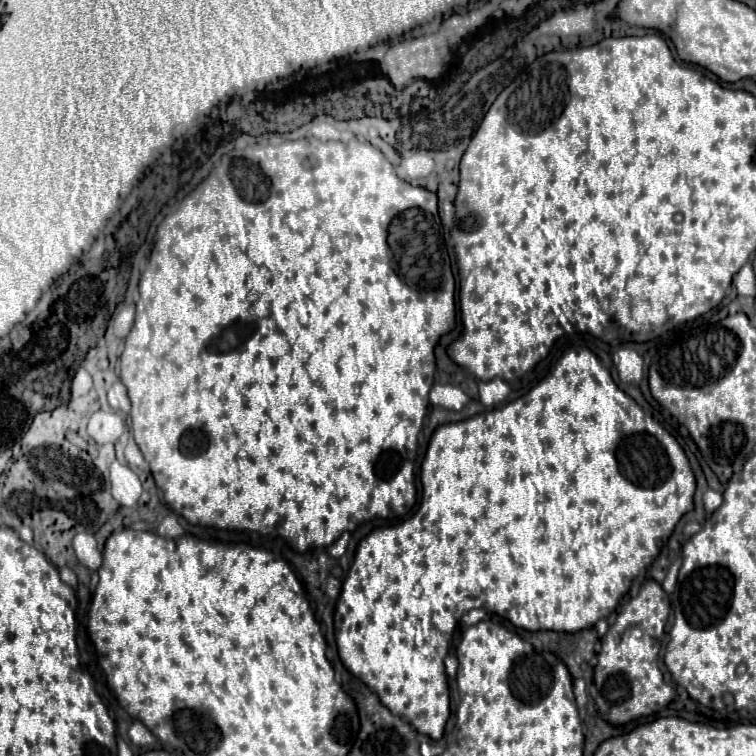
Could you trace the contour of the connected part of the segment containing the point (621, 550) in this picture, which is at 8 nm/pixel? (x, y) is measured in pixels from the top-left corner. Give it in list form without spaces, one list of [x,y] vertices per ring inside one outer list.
[[[585,347],[567,349],[551,373],[527,395],[489,413],[479,413],[459,423],[439,425],[431,435],[421,465],[421,485],[421,505],[413,517],[393,527],[373,529],[361,539],[355,559],[343,581],[333,619],[339,657],[347,671],[361,679],[373,693],[377,693],[381,703],[385,703],[393,715],[405,717],[419,733],[431,739],[441,739],[449,719],[449,688],[443,659],[448,655],[453,629],[467,611],[475,607],[487,607],[489,611],[503,613],[515,627],[527,631],[579,631],[593,627],[599,619],[607,617],[613,607],[619,605],[619,599],[629,591],[629,585],[641,567],[647,567],[657,557],[661,545],[669,539],[681,515],[693,509],[695,493],[695,477],[679,443],[653,416],[643,413],[641,407],[615,385],[609,369],[603,367],[603,363]]]

